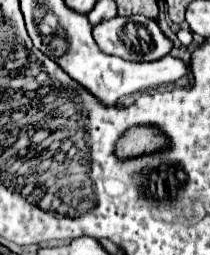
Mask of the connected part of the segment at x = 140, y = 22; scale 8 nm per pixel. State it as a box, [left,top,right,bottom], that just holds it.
[94,16,174,62]

